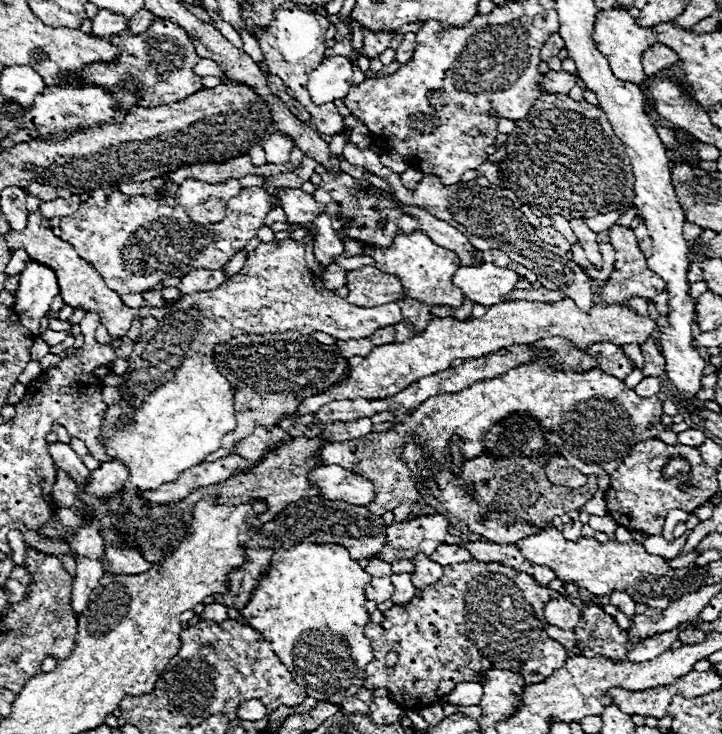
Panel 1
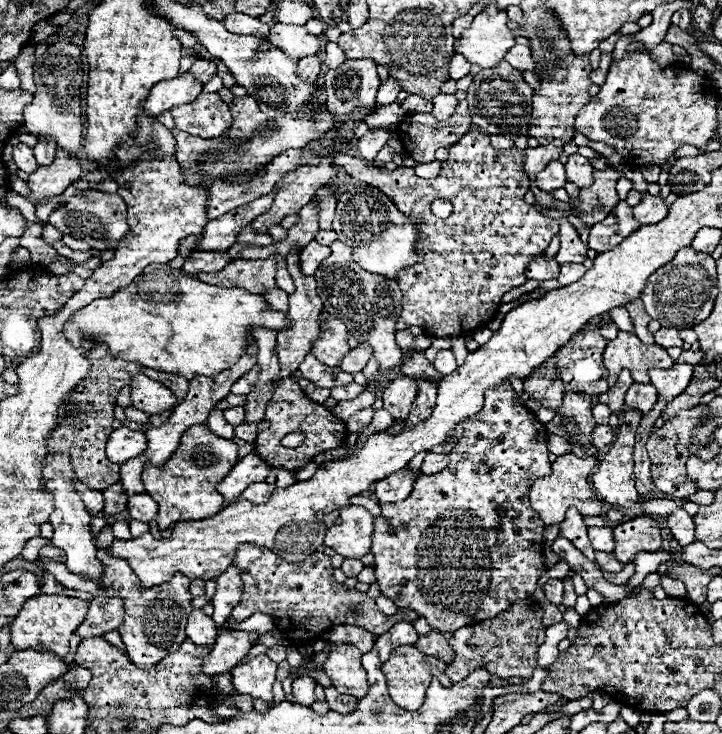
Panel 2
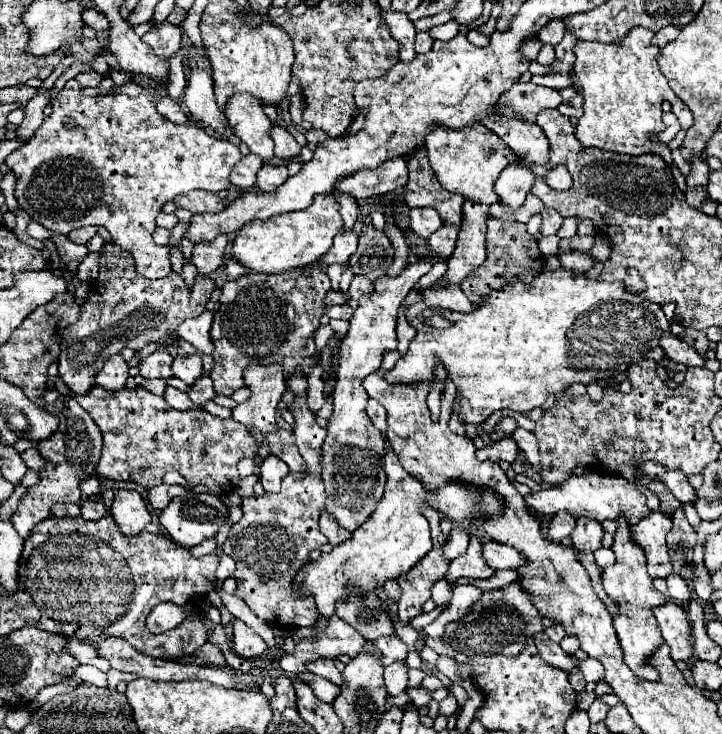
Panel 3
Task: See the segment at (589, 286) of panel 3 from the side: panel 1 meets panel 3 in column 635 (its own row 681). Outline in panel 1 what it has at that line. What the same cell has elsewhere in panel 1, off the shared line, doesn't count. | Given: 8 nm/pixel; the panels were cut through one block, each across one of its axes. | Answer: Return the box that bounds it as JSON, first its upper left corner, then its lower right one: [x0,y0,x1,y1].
[240,544,374,704]

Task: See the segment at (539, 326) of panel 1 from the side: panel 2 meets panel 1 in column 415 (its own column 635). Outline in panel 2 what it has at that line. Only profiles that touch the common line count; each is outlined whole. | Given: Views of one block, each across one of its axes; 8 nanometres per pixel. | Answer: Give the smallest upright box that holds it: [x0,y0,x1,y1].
[604,332,674,386]

